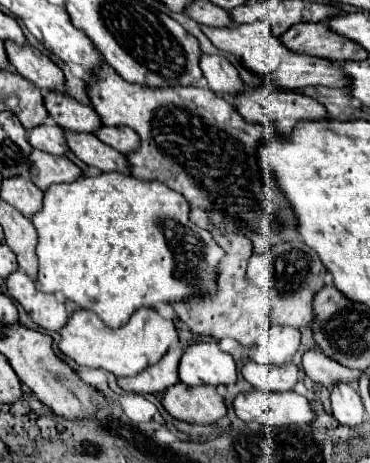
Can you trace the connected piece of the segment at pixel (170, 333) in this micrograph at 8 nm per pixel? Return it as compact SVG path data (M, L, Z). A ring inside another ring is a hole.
M86 309L74 311L68 323L60 329L60 351L74 359L78 365L96 367L114 373L116 377L128 377L142 373L142 369L156 365L164 357L170 345L178 343L178 329L172 321L162 319L154 309L138 309L130 321L118 329L106 327L94 313Z

